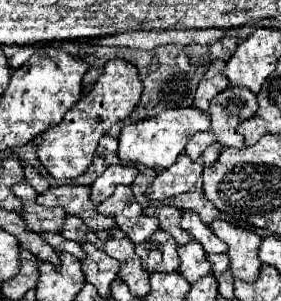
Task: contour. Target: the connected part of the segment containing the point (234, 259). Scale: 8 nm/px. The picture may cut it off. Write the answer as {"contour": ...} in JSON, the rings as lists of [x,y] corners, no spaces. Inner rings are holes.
{"contour":[[[214,221],[210,225],[216,237],[220,237],[228,245],[230,269],[236,279],[252,283],[258,279],[258,271],[262,269],[262,261],[258,259],[258,247],[262,239],[246,229],[240,229],[226,221]]]}

